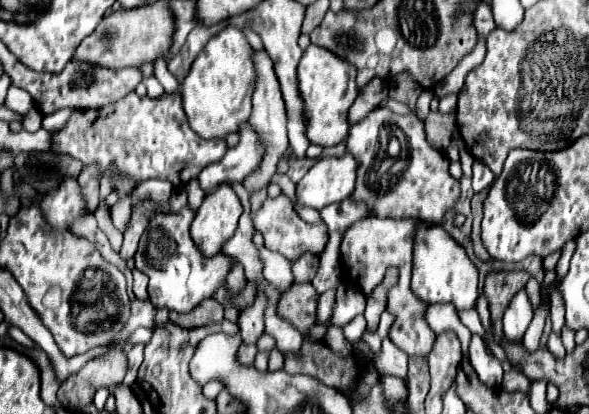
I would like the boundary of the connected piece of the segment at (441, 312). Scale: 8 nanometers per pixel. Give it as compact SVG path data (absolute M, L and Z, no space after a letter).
M431 304L427 308L427 324L431 326L431 330L435 334L441 332L455 332L457 338L461 340L461 349L464 355L469 355L469 344L471 340L471 332L469 328L461 322L459 312L453 304Z

